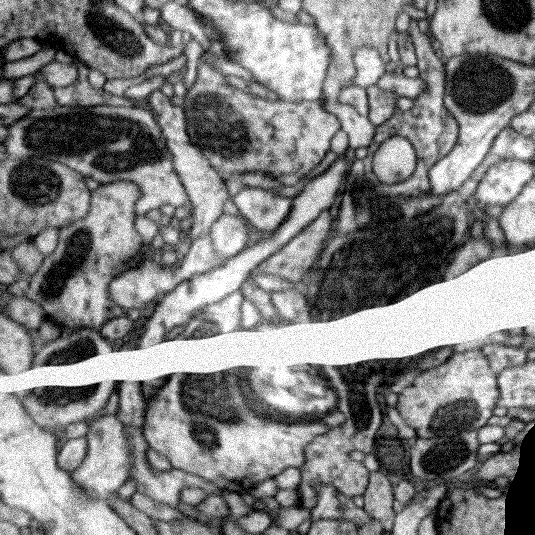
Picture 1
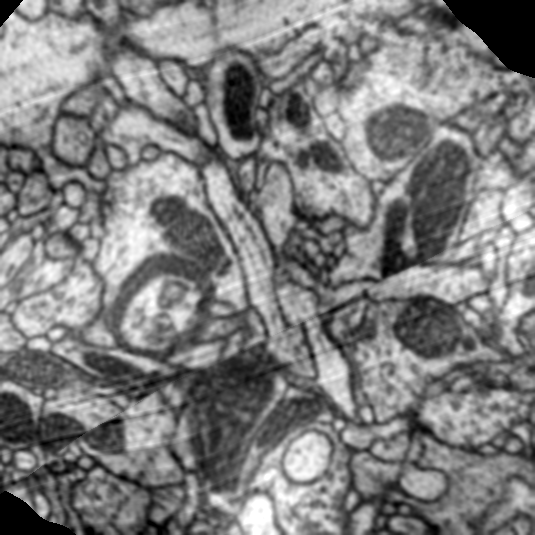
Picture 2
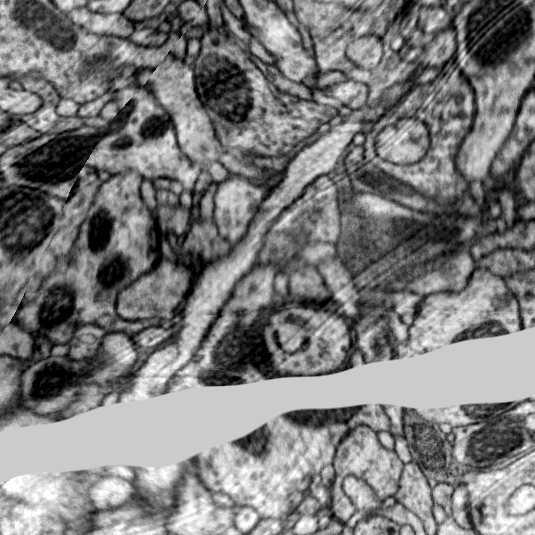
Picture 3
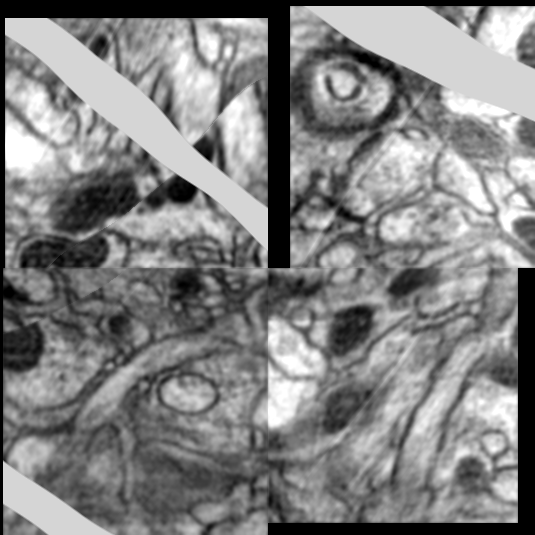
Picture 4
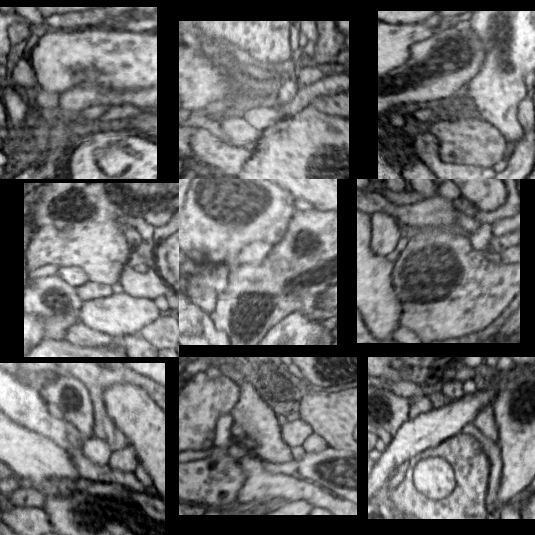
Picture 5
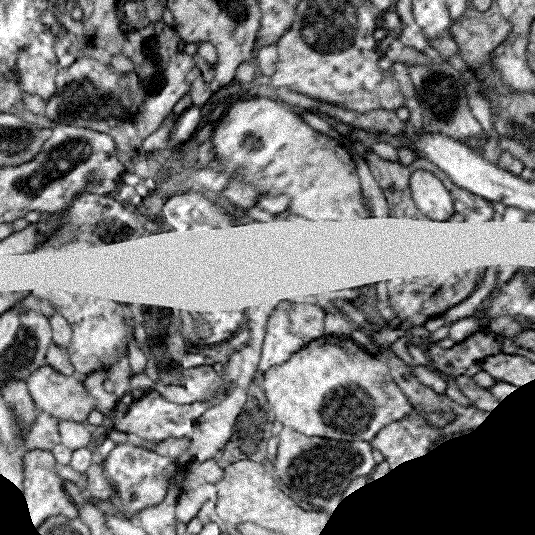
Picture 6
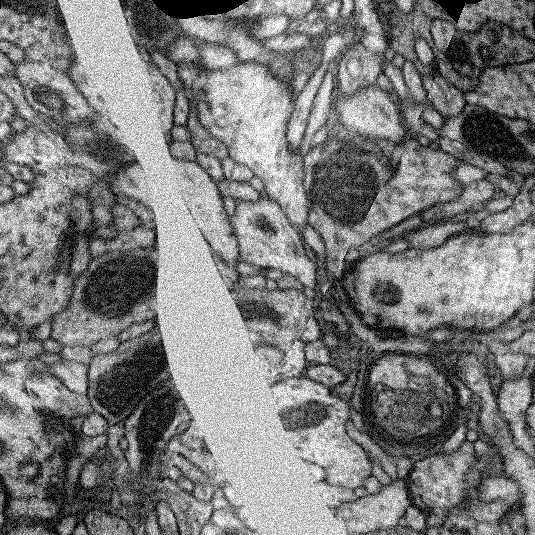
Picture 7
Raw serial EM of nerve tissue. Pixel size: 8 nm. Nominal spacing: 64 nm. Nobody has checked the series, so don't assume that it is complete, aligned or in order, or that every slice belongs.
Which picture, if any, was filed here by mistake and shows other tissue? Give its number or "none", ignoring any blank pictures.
none

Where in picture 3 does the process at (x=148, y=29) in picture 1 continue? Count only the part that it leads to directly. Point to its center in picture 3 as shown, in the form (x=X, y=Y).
(x=143, y=36)

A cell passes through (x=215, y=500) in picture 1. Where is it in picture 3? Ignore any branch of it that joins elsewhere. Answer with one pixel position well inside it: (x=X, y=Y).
(x=268, y=529)

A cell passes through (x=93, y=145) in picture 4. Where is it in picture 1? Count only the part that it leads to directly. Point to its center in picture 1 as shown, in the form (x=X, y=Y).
(x=97, y=80)

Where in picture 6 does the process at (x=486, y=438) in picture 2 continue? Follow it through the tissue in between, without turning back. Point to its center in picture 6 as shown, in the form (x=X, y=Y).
(x=431, y=16)

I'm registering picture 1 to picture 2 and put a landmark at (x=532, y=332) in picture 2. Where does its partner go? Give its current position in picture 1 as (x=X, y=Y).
(x=168, y=32)

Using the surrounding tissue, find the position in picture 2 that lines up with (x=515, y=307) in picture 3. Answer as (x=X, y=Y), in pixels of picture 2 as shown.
(x=128, y=478)

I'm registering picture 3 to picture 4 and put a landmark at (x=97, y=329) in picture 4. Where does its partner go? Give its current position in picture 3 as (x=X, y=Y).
(x=310, y=96)

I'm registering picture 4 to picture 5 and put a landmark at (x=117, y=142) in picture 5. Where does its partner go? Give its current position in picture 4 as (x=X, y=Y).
(x=347, y=65)

